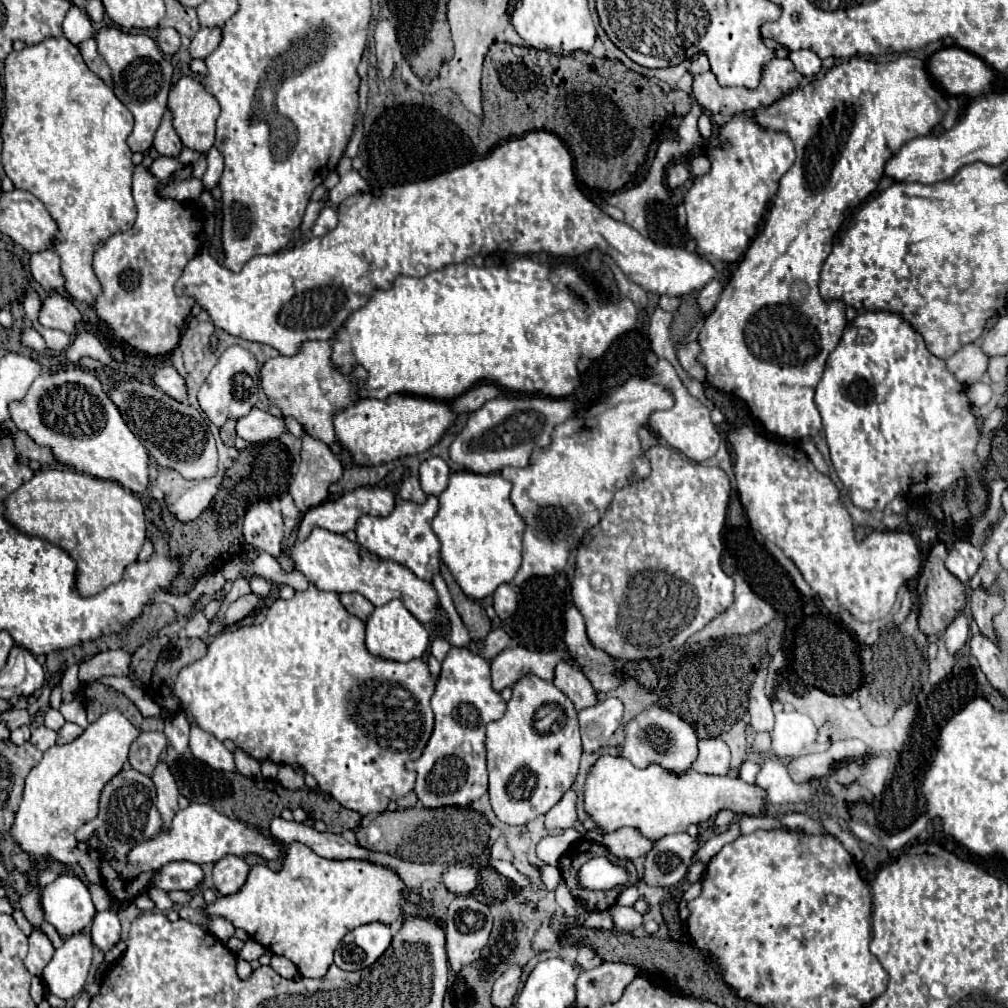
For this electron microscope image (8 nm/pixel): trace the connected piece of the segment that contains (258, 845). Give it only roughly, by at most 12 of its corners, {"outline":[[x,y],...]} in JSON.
{"outline":[[191,803],[127,861],[95,847],[107,893],[133,901],[167,863],[283,857],[259,827]]}

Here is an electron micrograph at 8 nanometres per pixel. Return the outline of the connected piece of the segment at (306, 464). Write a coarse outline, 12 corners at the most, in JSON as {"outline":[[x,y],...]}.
{"outline":[[303,435],[303,463],[289,485],[305,513],[327,499],[343,467],[325,443]]}

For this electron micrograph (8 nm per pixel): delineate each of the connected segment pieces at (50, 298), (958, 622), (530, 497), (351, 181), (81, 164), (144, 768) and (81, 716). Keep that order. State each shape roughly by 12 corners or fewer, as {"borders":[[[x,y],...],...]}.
{"borders":[[[51,291],[41,303],[41,327],[73,333],[81,321],[67,295]],[[959,611],[947,627],[945,643],[957,653],[969,639],[969,619]],[[631,377],[505,467],[525,519],[513,579],[563,571],[673,393]],[[349,157],[339,161],[341,181],[327,197],[339,205],[347,195],[369,189]],[[65,37],[5,59],[1,165],[65,291],[129,231],[133,115]],[[141,733],[129,751],[129,763],[151,775],[167,745],[163,733]],[[79,701],[59,707],[65,721],[87,727],[87,713]]]}

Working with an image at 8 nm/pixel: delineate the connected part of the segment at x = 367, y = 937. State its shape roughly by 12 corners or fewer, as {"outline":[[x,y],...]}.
{"outline":[[367,923],[343,937],[335,965],[359,971],[391,945],[385,923]]}

